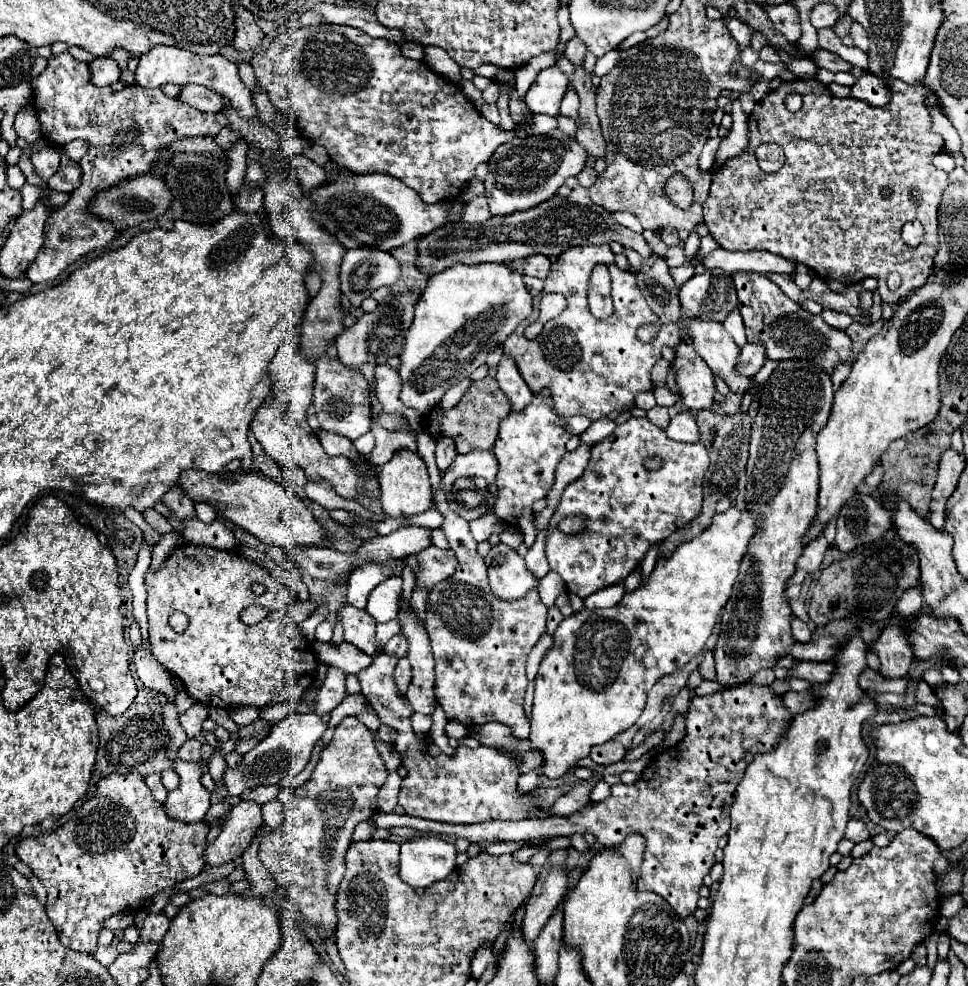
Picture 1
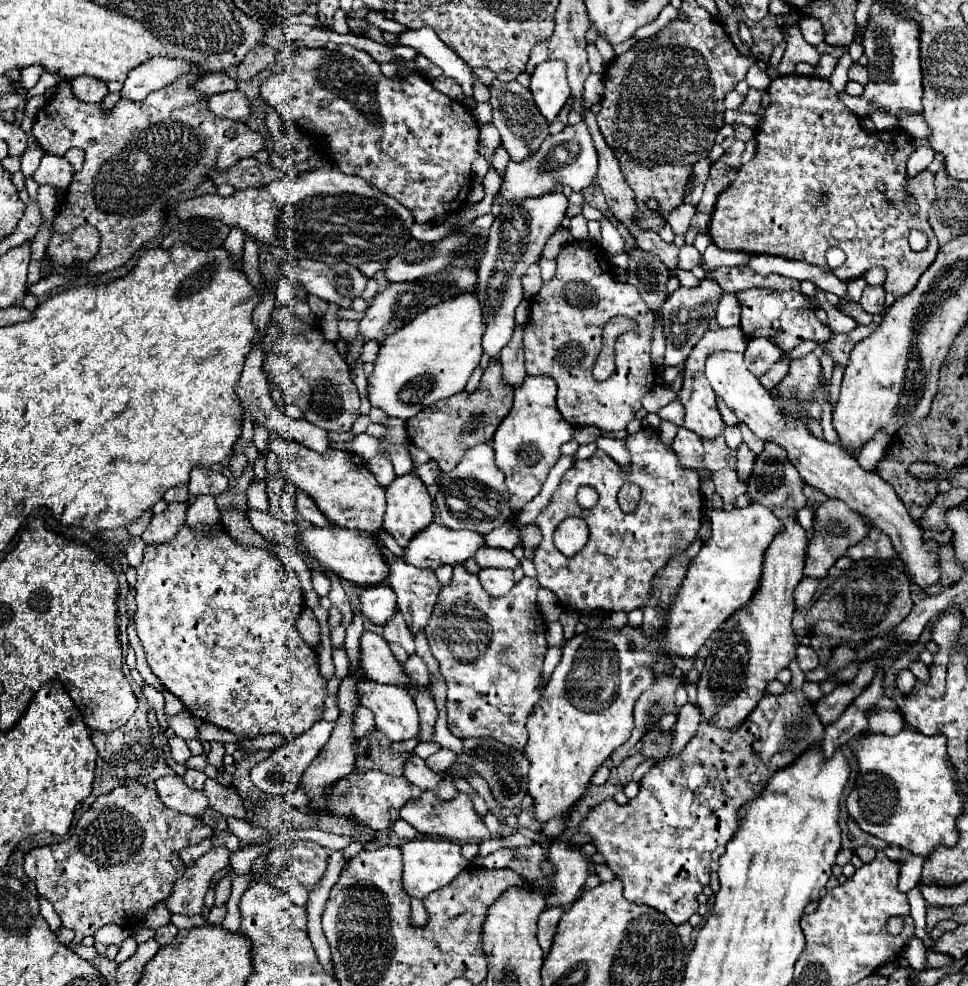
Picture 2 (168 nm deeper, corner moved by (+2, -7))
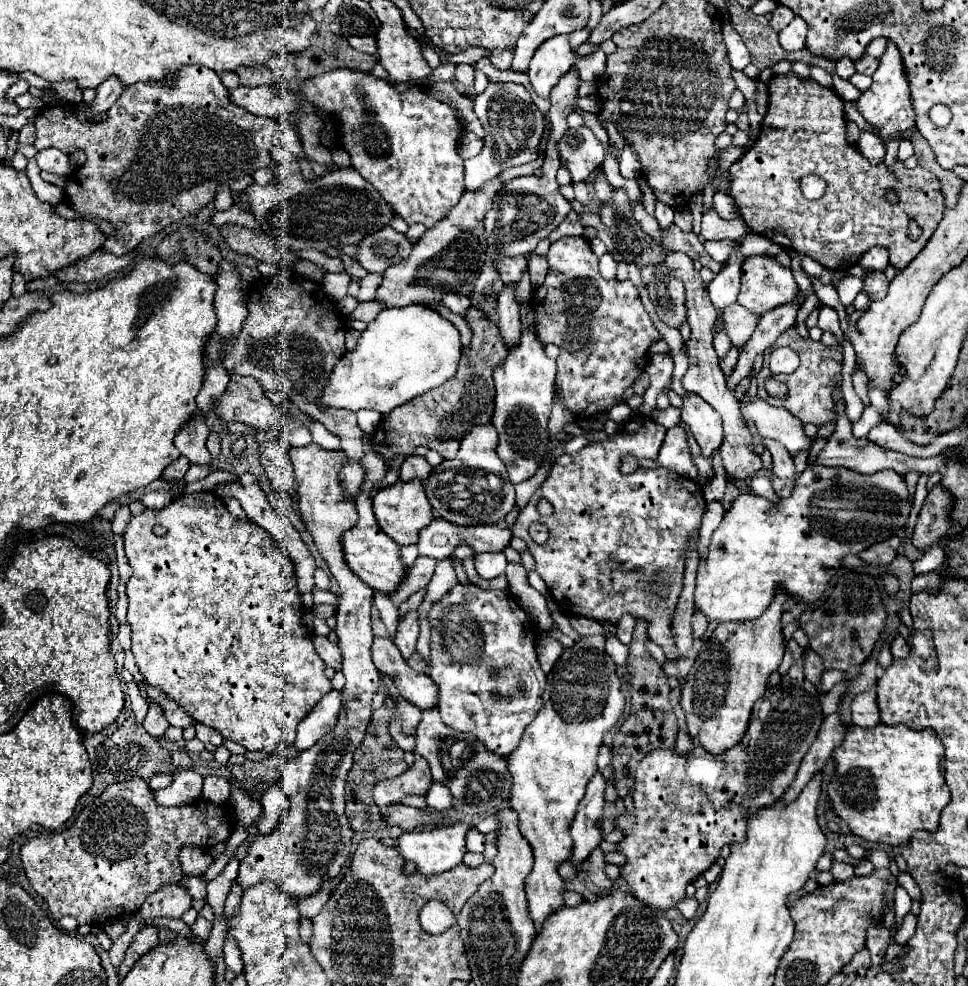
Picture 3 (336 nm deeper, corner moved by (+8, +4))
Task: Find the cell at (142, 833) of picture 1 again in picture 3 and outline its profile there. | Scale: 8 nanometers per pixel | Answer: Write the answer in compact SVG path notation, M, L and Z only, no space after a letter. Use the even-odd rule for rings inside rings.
M133 778L109 784L103 794L93 800L93 806L81 810L71 828L59 834L39 834L31 838L27 846L21 846L21 860L33 890L49 902L49 910L55 920L73 916L79 924L103 924L109 918L137 912L149 894L157 892L163 884L181 880L183 872L177 860L181 846L193 844L209 850L215 844L225 842L229 834L231 824L227 824L227 818L221 816L219 806L195 802L165 808L155 804L145 780Z

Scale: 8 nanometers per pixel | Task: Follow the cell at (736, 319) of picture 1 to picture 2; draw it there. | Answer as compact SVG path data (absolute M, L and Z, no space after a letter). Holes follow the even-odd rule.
M723 293L719 299L717 313L715 313L719 327L735 327L739 325L739 317L741 317L741 305L739 305L737 295Z

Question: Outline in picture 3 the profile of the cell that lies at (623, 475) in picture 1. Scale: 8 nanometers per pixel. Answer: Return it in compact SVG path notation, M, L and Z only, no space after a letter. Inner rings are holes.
M635 416L633 420L621 426L621 432L615 440L589 442L577 454L561 454L545 484L537 488L527 506L519 512L519 518L509 528L513 536L527 542L529 552L535 558L535 568L545 580L551 596L557 606L567 614L579 614L593 620L617 620L623 614L633 614L637 620L647 620L649 638L665 650L669 660L677 660L677 648L671 632L671 620L677 606L677 598L683 586L683 564L685 564L685 546L687 536L701 526L701 516L705 512L703 488L685 476L679 476L665 468L643 468L639 466L633 474L621 474L619 464L625 456L635 456L639 460L657 460L659 448L663 444L665 428L649 416ZM547 498L553 504L553 514L543 518L537 512L537 502ZM543 522L549 528L549 540L537 544L529 536L529 524Z

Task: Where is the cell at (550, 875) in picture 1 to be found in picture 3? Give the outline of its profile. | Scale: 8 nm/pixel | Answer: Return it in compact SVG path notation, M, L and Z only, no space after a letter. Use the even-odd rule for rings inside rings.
M597 772L587 784L587 792L579 802L577 816L571 824L573 838L573 854L567 864L579 868L593 848L601 842L601 816L605 802L605 774Z

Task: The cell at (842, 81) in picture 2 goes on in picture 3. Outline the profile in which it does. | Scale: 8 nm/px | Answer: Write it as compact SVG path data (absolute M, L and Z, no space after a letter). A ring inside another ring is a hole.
M837 72L833 74L833 88L843 100L857 100L861 94L849 80L843 80L841 76L837 76Z

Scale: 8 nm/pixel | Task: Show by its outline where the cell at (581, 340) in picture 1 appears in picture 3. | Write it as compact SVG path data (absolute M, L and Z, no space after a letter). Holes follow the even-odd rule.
M565 236L551 244L549 252L549 274L545 282L535 290L535 334L539 342L553 342L561 354L557 358L557 398L577 416L591 418L609 412L613 406L623 402L623 392L633 386L641 374L641 364L647 362L647 348L661 334L653 326L645 312L639 292L631 280L605 280L597 270L597 256L593 254L589 240L583 236Z

